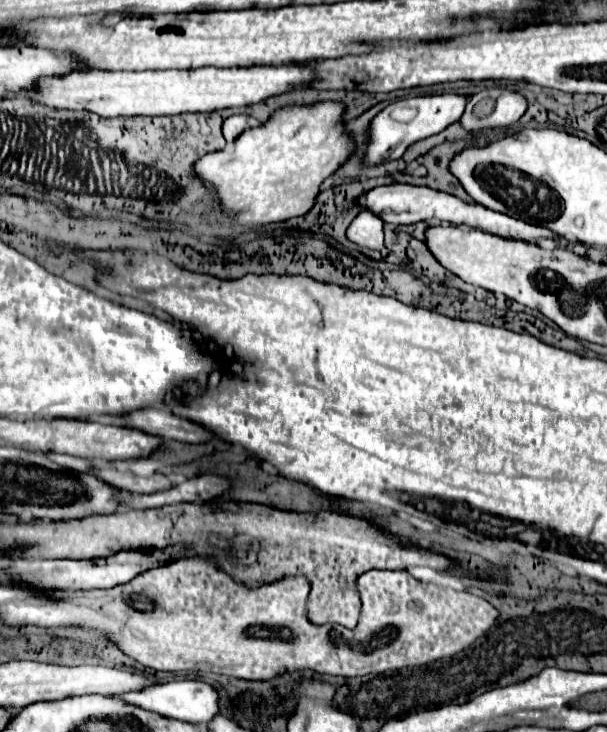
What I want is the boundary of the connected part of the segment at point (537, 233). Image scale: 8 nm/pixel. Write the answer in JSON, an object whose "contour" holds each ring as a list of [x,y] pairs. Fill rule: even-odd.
{"contour":[[[404,183],[382,185],[382,187],[374,187],[372,191],[360,195],[356,199],[356,205],[360,209],[372,211],[386,225],[410,225],[410,223],[416,223],[416,221],[428,221],[432,225],[438,225],[438,223],[452,223],[452,225],[466,223],[470,227],[480,227],[480,229],[484,229],[492,235],[524,239],[524,241],[534,241],[534,243],[544,243],[544,241],[552,241],[552,239],[558,237],[552,231],[548,231],[546,227],[530,225],[522,219],[514,219],[514,217],[496,213],[496,211],[486,209],[482,205],[468,205],[468,203],[456,199],[450,193],[440,193],[440,191],[434,191],[430,187],[416,187],[416,185],[404,185]]]}

